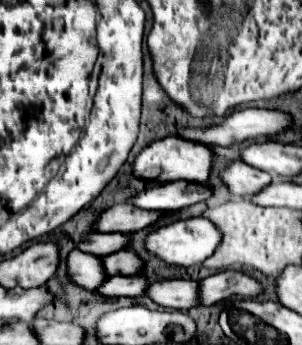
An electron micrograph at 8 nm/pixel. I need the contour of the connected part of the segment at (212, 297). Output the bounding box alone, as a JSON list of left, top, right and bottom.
[200,270,264,306]

